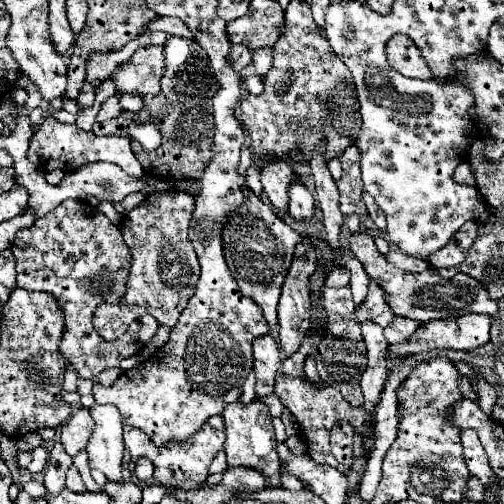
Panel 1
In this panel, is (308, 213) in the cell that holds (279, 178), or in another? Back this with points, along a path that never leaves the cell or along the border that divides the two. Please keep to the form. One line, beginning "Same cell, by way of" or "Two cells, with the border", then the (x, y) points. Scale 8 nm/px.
Two cells, with the border (287, 212), (289, 201), (287, 188), (290, 186), (291, 182), (293, 182), (295, 178), (298, 177)

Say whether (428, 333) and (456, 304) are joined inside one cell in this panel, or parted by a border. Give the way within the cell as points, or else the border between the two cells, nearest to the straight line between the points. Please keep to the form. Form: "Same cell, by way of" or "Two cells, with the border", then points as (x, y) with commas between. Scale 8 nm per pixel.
Two cells, with the border (423, 323), (428, 323), (428, 321), (435, 321), (436, 319), (449, 319), (453, 316), (462, 317), (462, 315), (469, 315), (470, 313), (493, 316)

